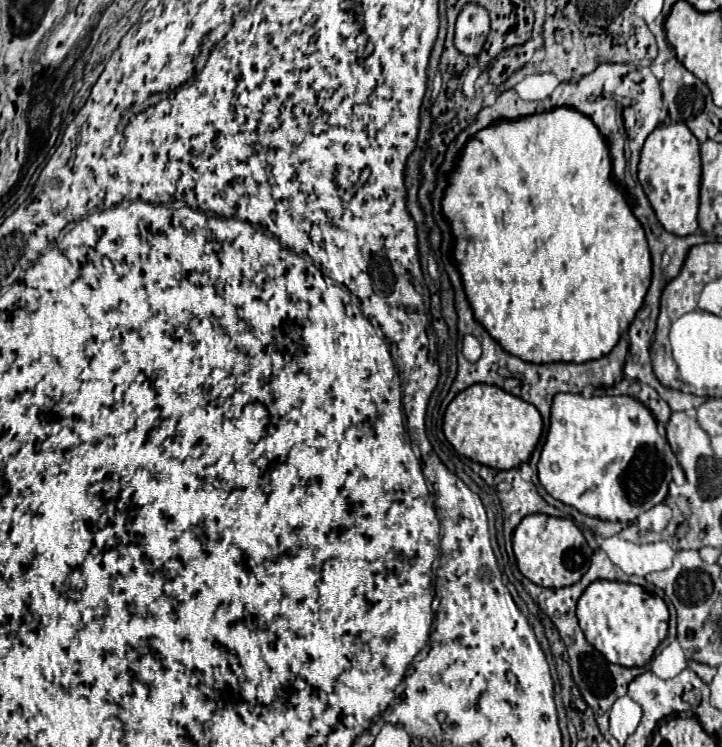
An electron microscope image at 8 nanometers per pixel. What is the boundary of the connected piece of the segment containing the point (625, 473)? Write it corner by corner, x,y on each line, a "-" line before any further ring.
558,393
552,401
550,429
542,445
538,461
540,485
558,501
578,509
580,513
604,521
632,523
638,515
652,509
668,495
672,451
668,441
658,433
656,419
646,405
634,397
582,397
580,393

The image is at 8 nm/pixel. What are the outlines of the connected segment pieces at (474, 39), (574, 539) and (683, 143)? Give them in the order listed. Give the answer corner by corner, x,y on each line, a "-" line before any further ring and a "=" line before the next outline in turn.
476,3
464,5
456,19
456,35
454,35
456,49
462,51
464,55
476,57
482,51
488,33
490,33
488,11
=
542,513
528,515
520,521
520,525
514,529
512,545
520,573
536,585
554,589
580,581
580,577
588,571
592,555
592,549
588,547
582,531
570,519
550,517
=
682,121
656,127
642,149
638,179
644,193
650,199
652,209
656,211
658,221
668,233
690,235
696,231
698,221
698,191
700,191
700,143
694,133

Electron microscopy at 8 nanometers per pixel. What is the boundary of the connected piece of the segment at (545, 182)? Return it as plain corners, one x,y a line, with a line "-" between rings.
570,105
556,107
548,113
534,113
532,117
518,117
516,121
500,119
492,125
480,129
456,155
456,167
448,175
448,187
442,197
442,213
450,223
456,245
454,257
458,261
458,271
462,275
464,291
468,303
474,311
476,321
484,325
492,339
496,339
504,351
530,361
530,363
554,363
554,361
572,361
586,363
592,359
600,359
612,351
618,343
622,331
626,331
642,305
642,299
650,287
650,251
646,243
644,229
640,221
630,211
624,195
620,193
616,181
612,179
612,157
608,153
608,141
600,129
596,129
590,117
584,113
576,113

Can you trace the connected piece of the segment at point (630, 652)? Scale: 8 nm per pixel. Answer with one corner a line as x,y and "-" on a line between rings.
598,579
578,599
578,621
586,639
610,661
624,667
642,667
668,631
668,607
662,597
644,591
640,585

